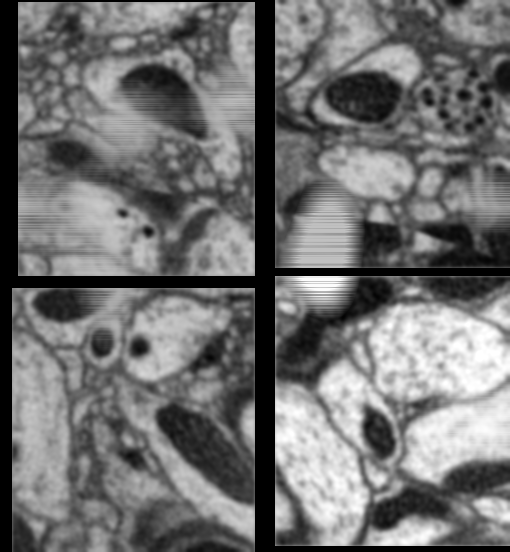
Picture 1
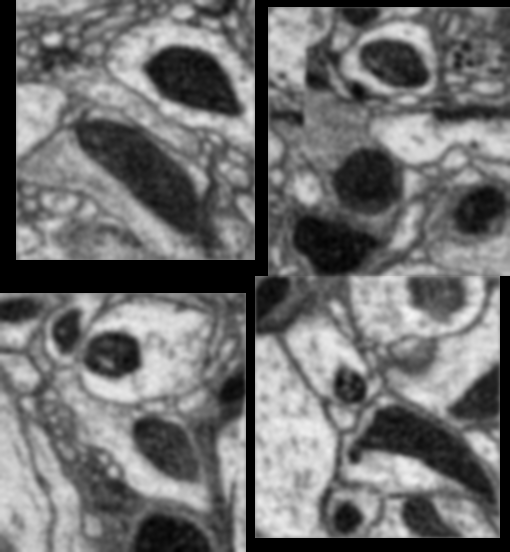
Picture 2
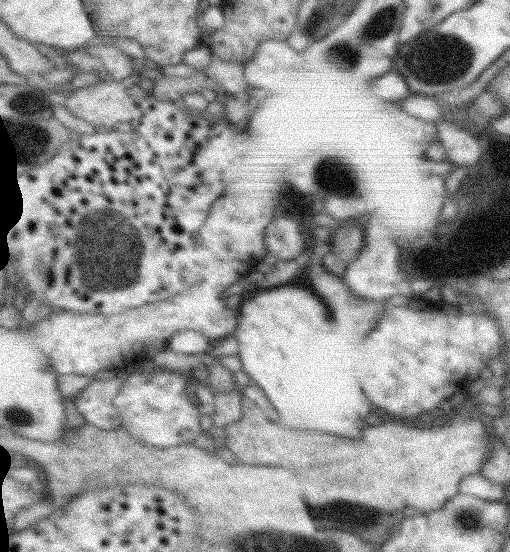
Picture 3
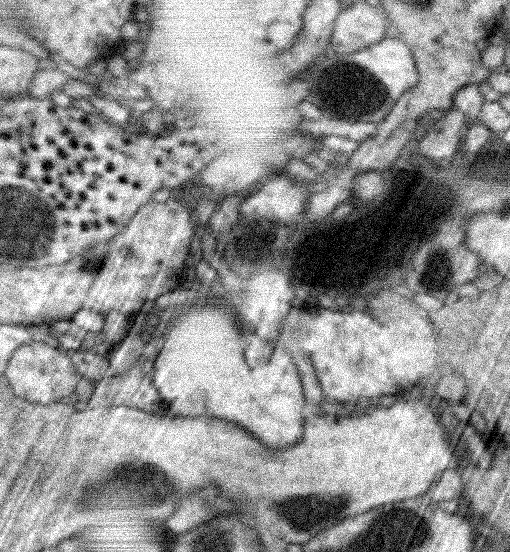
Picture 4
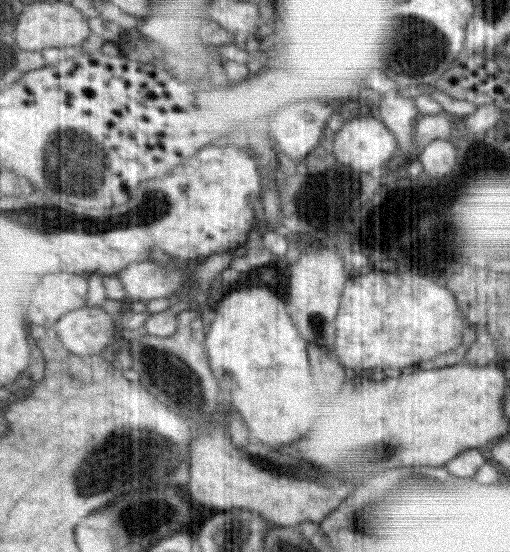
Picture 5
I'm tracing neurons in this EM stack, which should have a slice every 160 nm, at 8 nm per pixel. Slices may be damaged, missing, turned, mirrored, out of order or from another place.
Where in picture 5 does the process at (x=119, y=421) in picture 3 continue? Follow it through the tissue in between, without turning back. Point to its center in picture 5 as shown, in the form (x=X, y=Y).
(x=56, y=295)

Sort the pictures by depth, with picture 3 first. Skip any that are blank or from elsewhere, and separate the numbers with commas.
3, 4, 5, 1, 2

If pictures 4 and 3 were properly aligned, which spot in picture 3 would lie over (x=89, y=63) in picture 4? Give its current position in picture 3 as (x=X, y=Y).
(x=175, y=56)

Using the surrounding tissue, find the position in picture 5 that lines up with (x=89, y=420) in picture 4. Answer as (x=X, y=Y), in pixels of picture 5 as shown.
(x=105, y=396)

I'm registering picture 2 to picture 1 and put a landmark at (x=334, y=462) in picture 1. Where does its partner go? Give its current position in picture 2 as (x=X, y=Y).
(x=292, y=395)

